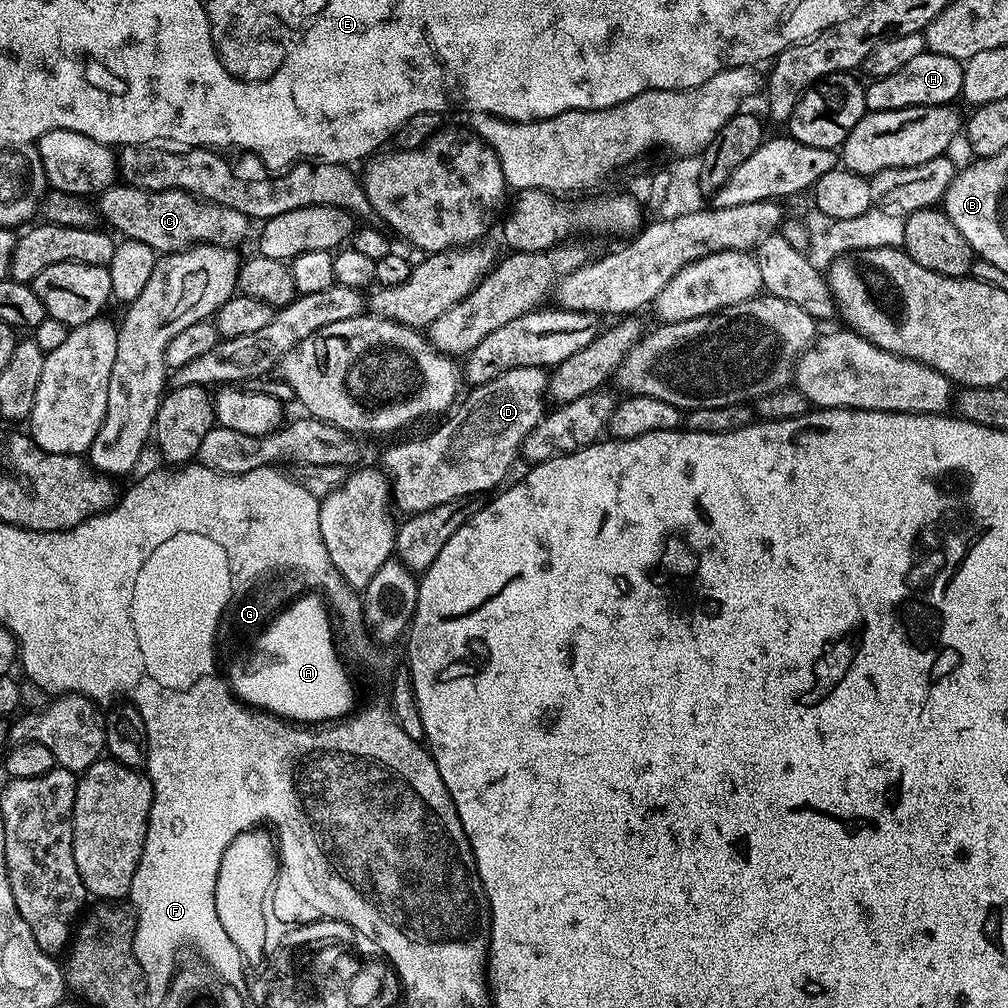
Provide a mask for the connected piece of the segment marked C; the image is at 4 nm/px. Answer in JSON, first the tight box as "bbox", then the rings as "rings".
{"bbox":[98,182,250,254],"rings":[[[118,182],[98,196],[98,210],[121,233],[121,237],[146,242],[157,254],[179,252],[194,244],[216,244],[220,248],[239,245],[248,236],[250,219],[238,210],[224,208],[208,200],[201,200],[188,192],[174,189],[149,192],[127,182]]]}

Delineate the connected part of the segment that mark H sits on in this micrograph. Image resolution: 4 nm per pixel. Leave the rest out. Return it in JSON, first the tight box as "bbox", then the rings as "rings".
{"bbox":[864,51,964,111],"rings":[[[925,51],[918,58],[906,62],[902,70],[894,70],[889,76],[878,76],[864,89],[864,106],[867,111],[902,110],[914,106],[930,106],[931,104],[952,104],[955,96],[964,91],[964,64],[954,58],[946,58],[946,54],[934,54]]]}

